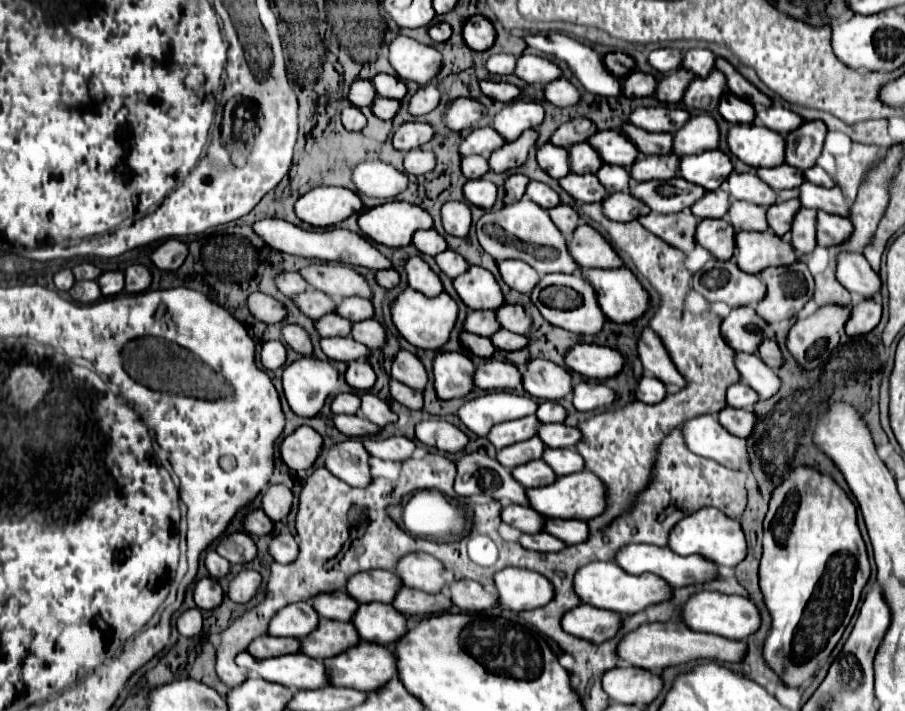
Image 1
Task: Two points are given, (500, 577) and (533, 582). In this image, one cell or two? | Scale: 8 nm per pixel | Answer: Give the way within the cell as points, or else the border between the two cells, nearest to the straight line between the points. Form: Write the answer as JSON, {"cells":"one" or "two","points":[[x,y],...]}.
{"cells":"one","points":[[517,577]]}

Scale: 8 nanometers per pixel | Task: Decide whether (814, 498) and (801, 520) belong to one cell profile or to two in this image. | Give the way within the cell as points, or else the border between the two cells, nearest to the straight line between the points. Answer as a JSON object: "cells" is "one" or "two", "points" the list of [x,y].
{"cells":"one","points":[[808,508]]}

